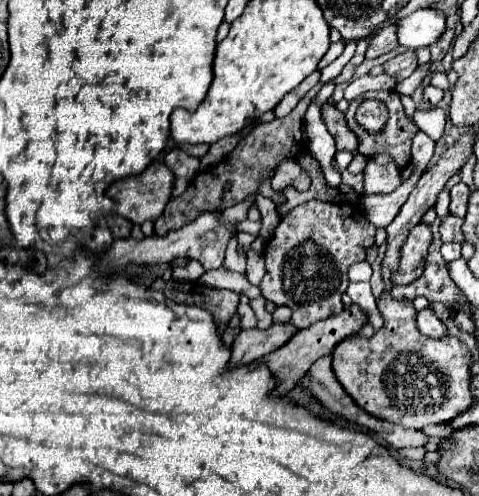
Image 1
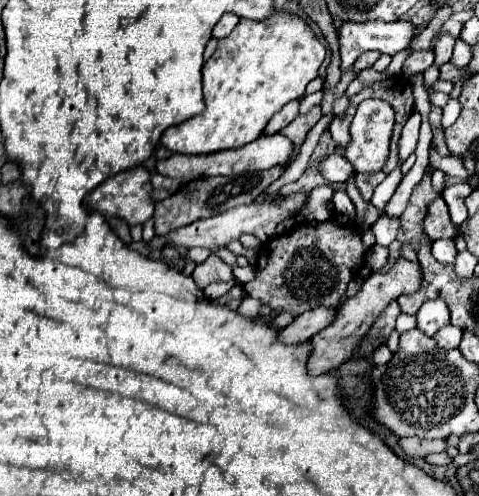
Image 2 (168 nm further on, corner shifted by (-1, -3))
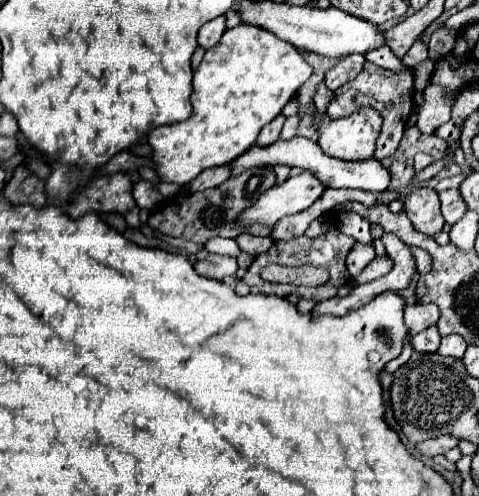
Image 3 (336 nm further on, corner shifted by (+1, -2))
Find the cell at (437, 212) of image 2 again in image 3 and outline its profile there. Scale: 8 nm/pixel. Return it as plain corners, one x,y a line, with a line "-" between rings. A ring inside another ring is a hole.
419,188
413,190
405,198
405,212
413,224
415,230
433,236
445,226
445,220
441,216
439,196
431,188

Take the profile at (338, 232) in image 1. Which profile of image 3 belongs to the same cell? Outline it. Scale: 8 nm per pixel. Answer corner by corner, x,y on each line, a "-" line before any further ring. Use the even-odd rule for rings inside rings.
329,230
329,232
321,234
319,238
297,236
297,238
291,238
287,242
285,240
277,240
277,242
273,242
273,246
265,254
255,256
255,260
249,266
243,282
249,284
249,286
257,286
259,292
263,292
263,294
279,294
279,290
275,288
277,284
271,284
271,282
265,282
265,280
259,278
259,272
261,272
263,266
273,264
273,262
275,264
281,264
281,266
303,266
303,264
311,264
311,266
329,270
331,278
329,278
329,282
325,286
319,286
319,288
299,288
299,294
301,294
301,298
311,298
311,300
317,300
317,302
329,300
329,298
335,298
337,296
337,288
351,278
349,272
347,272
347,268
345,268
345,256
347,256
347,252
353,246
355,246
355,238
351,238
351,236
347,236
347,234
339,232
339,230

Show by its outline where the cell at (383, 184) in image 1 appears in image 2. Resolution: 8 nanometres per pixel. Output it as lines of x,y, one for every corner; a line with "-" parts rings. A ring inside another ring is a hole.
365,99
359,107
357,113
353,117
351,123
351,145
345,149
345,157
347,161
353,165
353,169
357,173
365,173
365,175
373,175
383,171
385,161
389,159
389,141
391,141
391,131
393,131
393,109
389,103
381,101
381,99

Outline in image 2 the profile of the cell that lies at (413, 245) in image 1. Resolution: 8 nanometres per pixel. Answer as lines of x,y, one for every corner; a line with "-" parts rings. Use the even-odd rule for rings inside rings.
399,257
393,267
385,273
371,273
363,287
359,289
359,293
351,299
347,299
345,303
339,305
337,309
337,317
333,319
333,325
325,327
321,333
313,335
309,339
311,345
311,353
307,359
307,373
309,375
323,375
335,367
339,367
341,363
345,363
359,347
361,339
367,335
367,331
373,327
373,323
377,321
377,317
385,311
385,307
397,299
403,293
413,293
421,287
421,267
417,261
409,261
405,257

